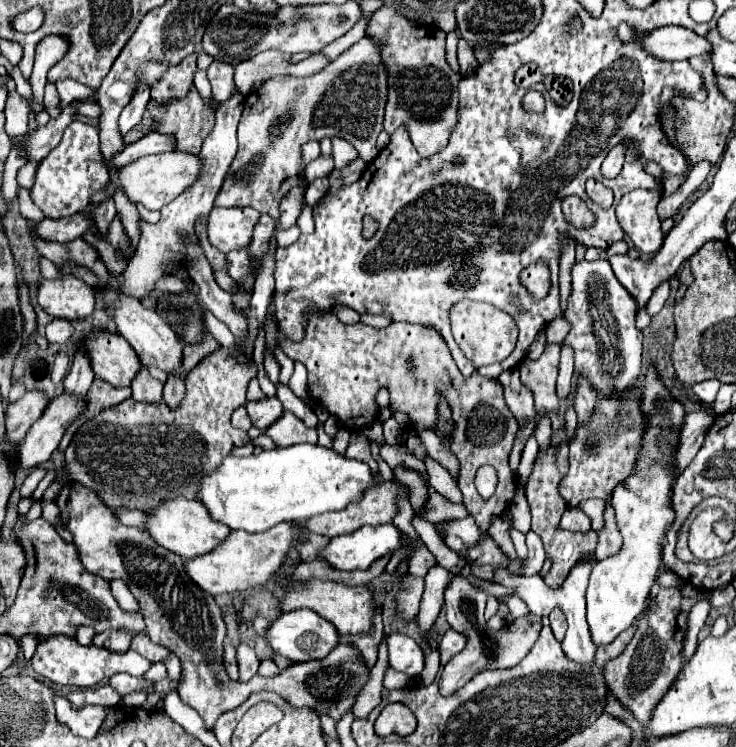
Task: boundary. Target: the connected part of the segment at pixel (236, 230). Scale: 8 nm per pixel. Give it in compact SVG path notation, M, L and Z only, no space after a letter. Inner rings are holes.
M215 206L207 220L209 242L221 250L231 252L251 244L253 228L259 220L259 212L253 208L219 208Z

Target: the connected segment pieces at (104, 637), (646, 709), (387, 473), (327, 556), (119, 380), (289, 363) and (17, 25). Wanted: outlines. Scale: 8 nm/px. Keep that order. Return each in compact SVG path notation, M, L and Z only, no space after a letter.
M123 628L97 634L97 638L95 638L97 646L105 646L105 648L117 650L117 652L127 652L129 642L131 642L131 636L127 632L123 632Z
M655 582L649 600L653 602L653 608L637 624L637 632L631 644L623 650L623 656L611 660L605 668L605 678L611 694L617 696L641 724L647 724L651 720L655 704L659 704L659 700L667 694L685 664L685 660L681 658L681 642L687 630L687 614L697 598L681 598L677 588L663 588Z
M371 442L371 453L374 459L378 463L378 469L381 477L384 480L395 480L399 481L397 479L394 479L393 473L391 472L390 467L387 465L387 463L381 458L379 455L379 450L377 450L377 444L375 442Z
M393 524L363 526L359 532L331 538L321 558L343 570L363 570L375 560L393 554L401 548L403 532Z
M105 330L91 332L89 338L83 342L91 354L91 364L97 378L103 378L105 382L113 386L131 386L131 380L139 374L139 368L143 368L139 356L135 356L135 350L123 336L109 334Z
M275 348L275 352L277 352L277 362L281 364L279 380L281 380L283 384L288 385L291 374L293 374L293 360L287 358L287 356L281 352L281 348Z
M33 8L33 10L17 16L13 20L13 28L19 30L19 32L33 32L33 30L37 30L41 26L41 20L43 20L41 10L39 8Z

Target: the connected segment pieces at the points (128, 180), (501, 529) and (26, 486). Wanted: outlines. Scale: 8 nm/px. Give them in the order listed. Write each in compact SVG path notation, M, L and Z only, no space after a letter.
M163 152L163 154L145 156L145 158L139 158L127 166L123 166L119 170L119 180L115 184L109 182L103 192L99 192L91 198L91 202L97 204L97 202L105 200L107 196L113 196L117 186L123 186L133 204L141 202L149 210L161 210L165 204L175 200L181 192L185 192L189 188L189 184L193 184L201 176L201 166L203 166L201 156L189 154L189 152Z
M495 518L491 520L491 526L489 526L489 534L495 538L495 542L507 550L511 556L517 556L515 554L515 548L513 548L513 542L509 538L509 524L505 524L501 518Z
M33 468L33 472L25 478L25 482L23 482L23 486L21 486L21 496L31 496L45 474L47 474L45 468Z

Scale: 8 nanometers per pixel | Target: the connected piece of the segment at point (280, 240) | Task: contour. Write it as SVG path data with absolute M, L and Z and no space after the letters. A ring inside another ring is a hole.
M293 226L293 228L289 228L289 230L285 230L285 232L281 232L279 236L277 236L277 244L279 246L283 246L283 248L287 248L289 244L293 244L297 238L299 238L299 228L297 226Z

